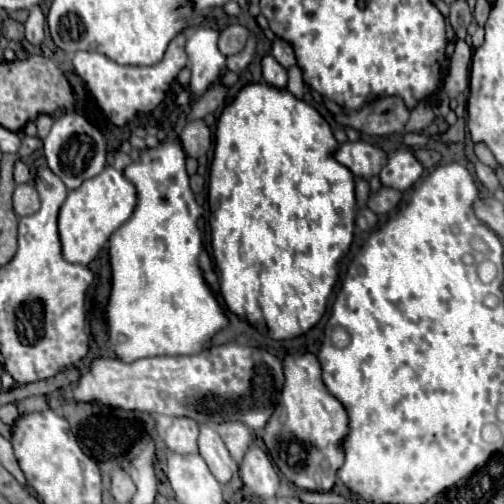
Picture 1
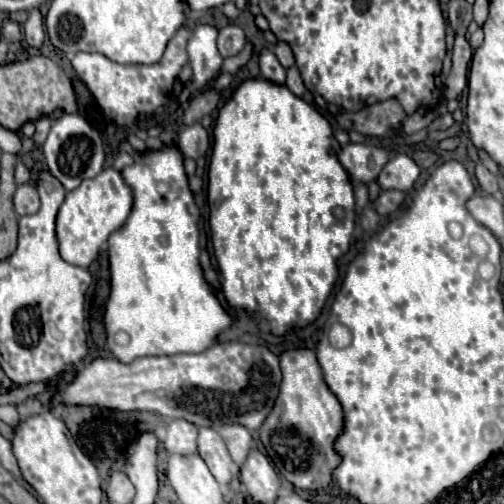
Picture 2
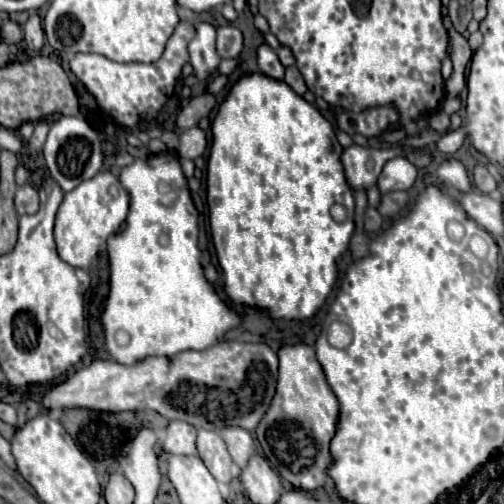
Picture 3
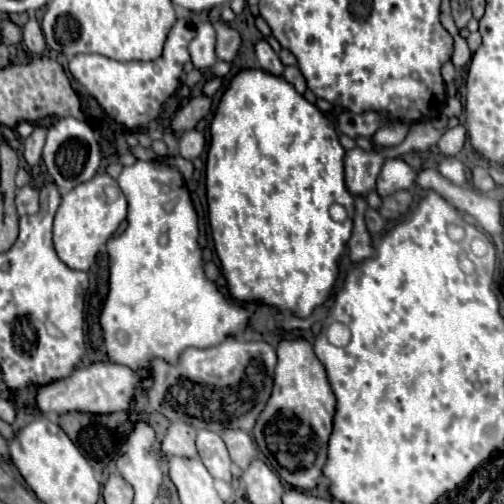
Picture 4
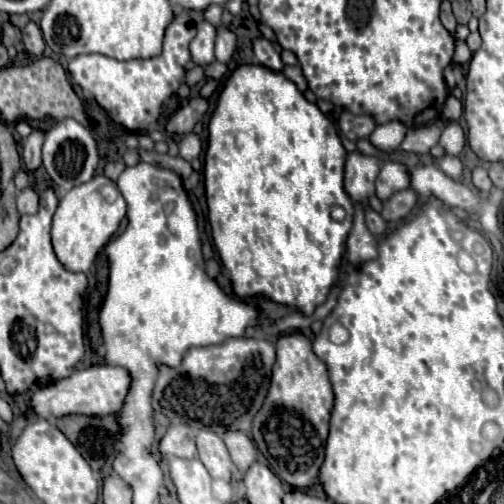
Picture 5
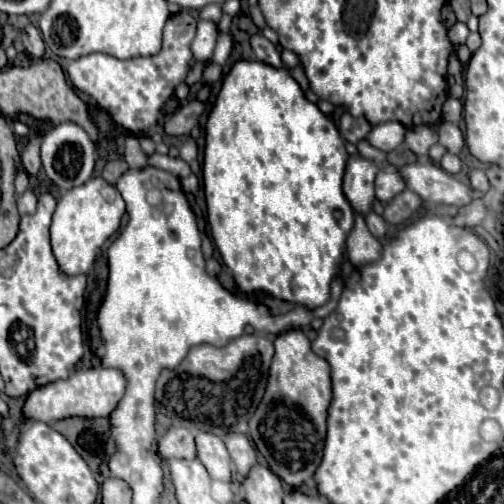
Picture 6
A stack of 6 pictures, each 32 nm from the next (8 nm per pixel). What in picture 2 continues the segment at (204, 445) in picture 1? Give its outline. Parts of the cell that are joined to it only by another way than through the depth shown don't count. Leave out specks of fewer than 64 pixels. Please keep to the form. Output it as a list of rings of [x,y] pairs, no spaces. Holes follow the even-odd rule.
[[[200,428],[198,432],[198,452],[202,456],[202,460],[208,464],[212,476],[222,482],[228,484],[232,478],[232,458],[228,454],[228,448],[224,444],[224,440],[220,438],[220,434],[212,428]]]

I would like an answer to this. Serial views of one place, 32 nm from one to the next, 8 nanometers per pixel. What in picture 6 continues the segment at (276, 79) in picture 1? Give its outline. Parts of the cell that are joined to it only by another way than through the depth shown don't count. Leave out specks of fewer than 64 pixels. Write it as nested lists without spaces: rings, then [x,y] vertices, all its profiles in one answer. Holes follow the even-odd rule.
[[[254,34],[252,38],[250,38],[250,44],[252,44],[252,50],[254,50],[254,54],[256,54],[256,58],[258,60],[262,60],[262,62],[266,62],[266,64],[272,64],[272,66],[282,66],[282,60],[280,60],[280,54],[278,54],[278,50],[274,48],[274,44],[268,40],[268,38],[264,38],[262,34]]]

